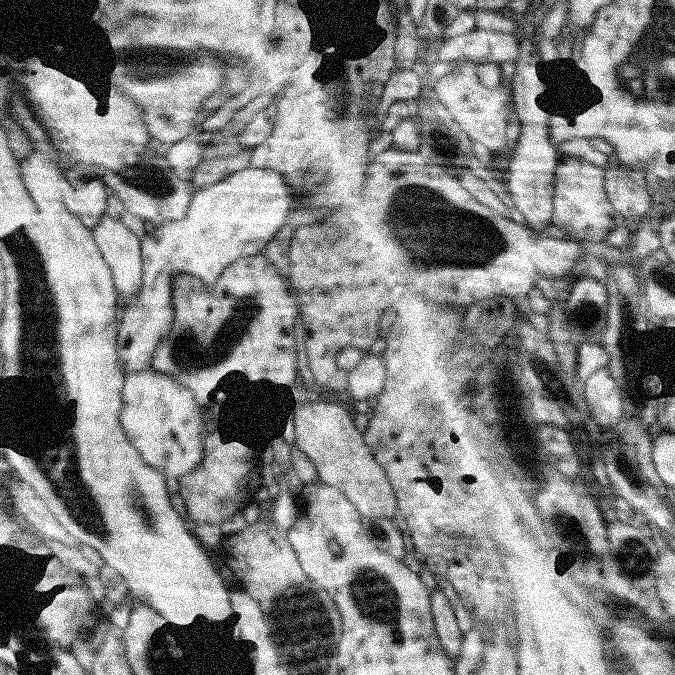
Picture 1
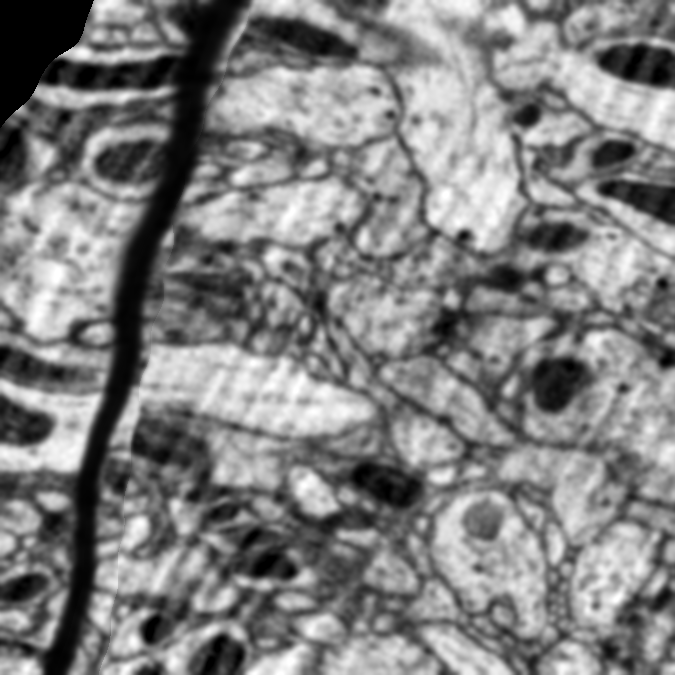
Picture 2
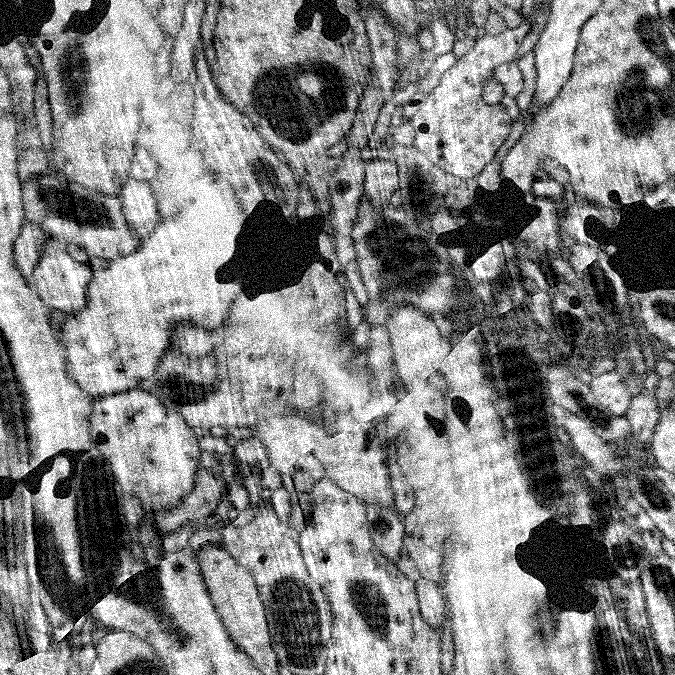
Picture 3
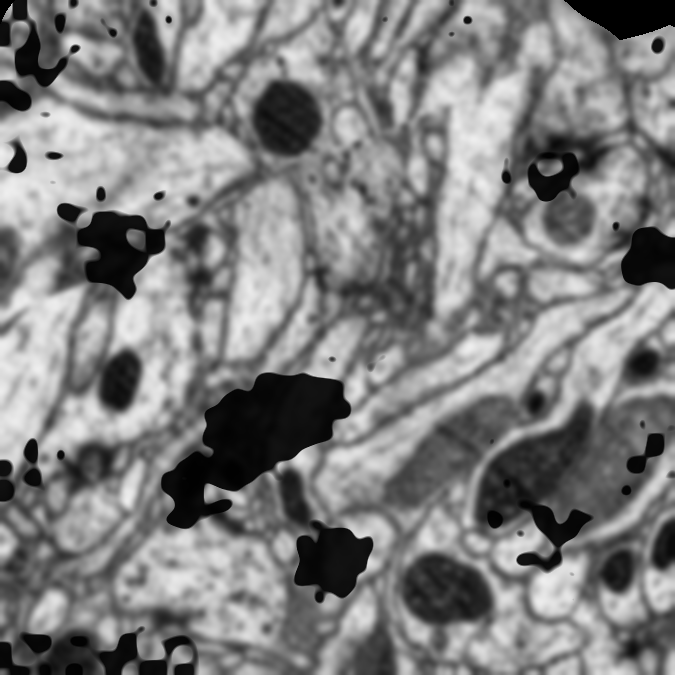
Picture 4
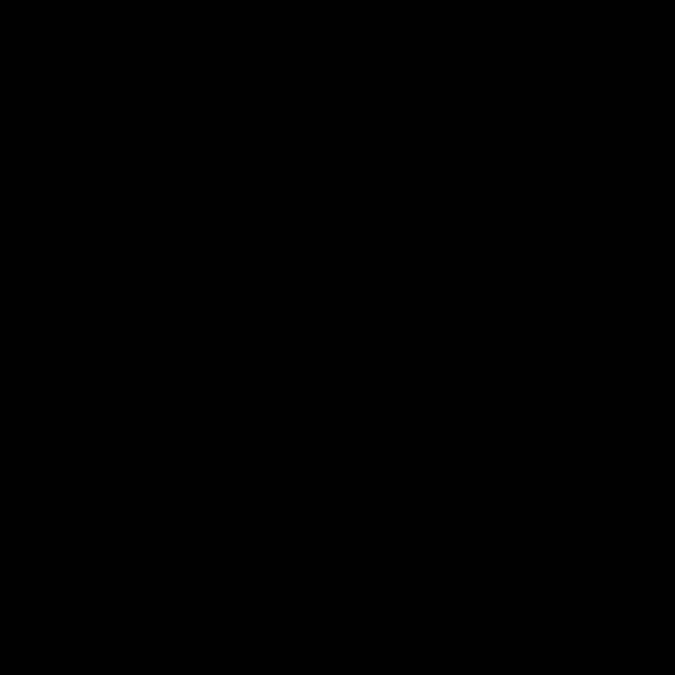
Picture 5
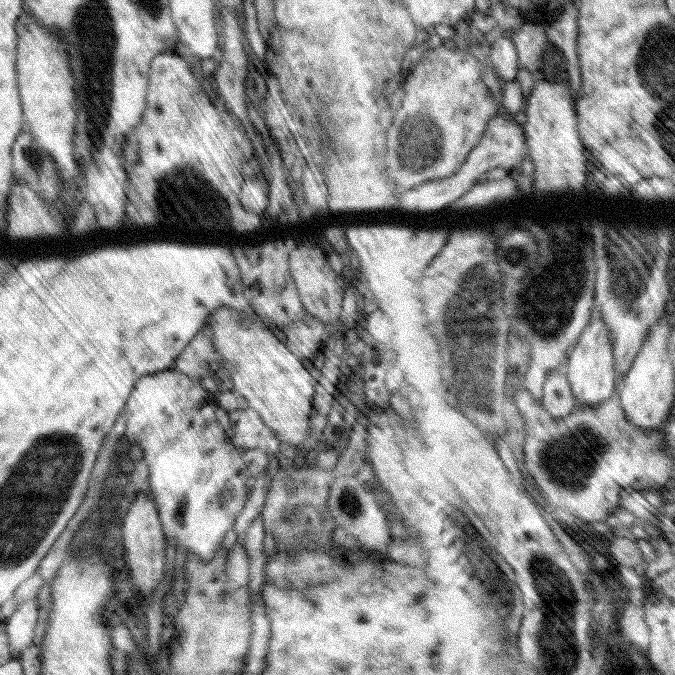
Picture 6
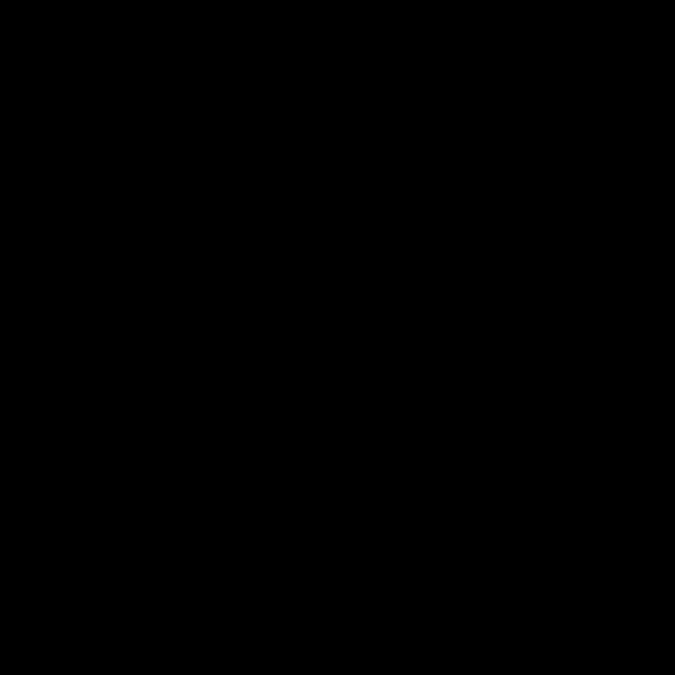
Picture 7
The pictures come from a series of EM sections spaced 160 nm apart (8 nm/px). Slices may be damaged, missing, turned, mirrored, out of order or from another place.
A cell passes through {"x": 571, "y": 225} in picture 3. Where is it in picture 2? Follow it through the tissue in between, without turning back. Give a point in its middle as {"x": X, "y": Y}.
{"x": 322, "y": 627}

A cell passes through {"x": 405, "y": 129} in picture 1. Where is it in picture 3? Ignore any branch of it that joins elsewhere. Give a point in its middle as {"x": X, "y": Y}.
{"x": 382, "y": 179}

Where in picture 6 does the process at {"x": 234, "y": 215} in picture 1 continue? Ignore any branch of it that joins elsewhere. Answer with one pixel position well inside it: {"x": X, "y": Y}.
{"x": 56, "y": 373}

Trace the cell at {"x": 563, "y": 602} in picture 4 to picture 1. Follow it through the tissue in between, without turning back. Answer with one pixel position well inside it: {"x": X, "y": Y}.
{"x": 670, "y": 459}

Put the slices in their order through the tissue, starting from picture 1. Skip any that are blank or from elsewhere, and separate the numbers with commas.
1, 3, 2, 6, 4

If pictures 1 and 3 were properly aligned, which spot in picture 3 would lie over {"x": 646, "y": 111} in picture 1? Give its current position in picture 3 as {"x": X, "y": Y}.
{"x": 628, "y": 136}

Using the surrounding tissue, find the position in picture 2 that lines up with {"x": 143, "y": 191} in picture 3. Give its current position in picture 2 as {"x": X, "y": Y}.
{"x": 571, "y": 217}

